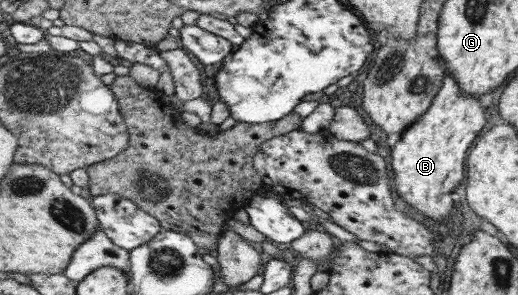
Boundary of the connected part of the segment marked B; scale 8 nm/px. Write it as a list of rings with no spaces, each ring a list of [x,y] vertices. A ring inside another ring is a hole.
[[[450,73],[443,77],[441,87],[428,109],[403,132],[390,149],[388,160],[394,175],[394,191],[416,213],[432,221],[444,221],[452,209],[452,189],[464,177],[464,157],[474,137],[484,127],[488,113],[480,106],[478,95],[461,93]]]

